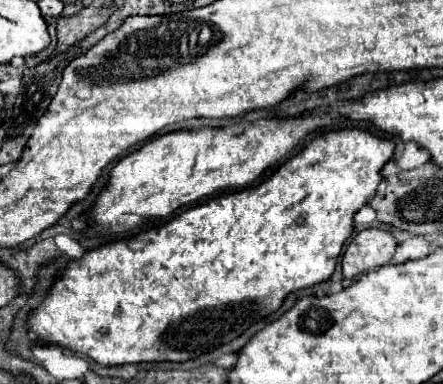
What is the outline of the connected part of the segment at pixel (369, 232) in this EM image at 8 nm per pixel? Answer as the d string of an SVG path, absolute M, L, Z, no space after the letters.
M364 229L348 245L342 271L346 279L356 279L378 267L390 265L396 253L398 241L390 231L384 229Z

